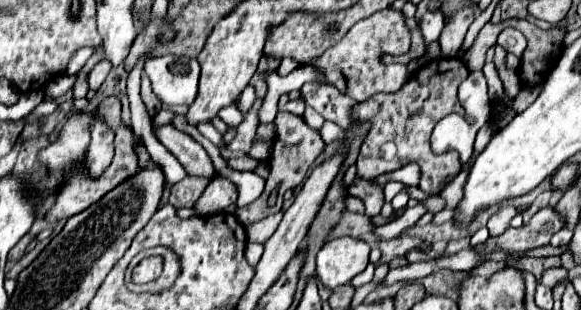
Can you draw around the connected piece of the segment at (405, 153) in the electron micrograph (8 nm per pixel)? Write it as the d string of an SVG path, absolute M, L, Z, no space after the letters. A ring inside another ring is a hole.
M437 59L427 63L417 75L413 75L401 91L397 93L379 93L369 97L365 103L357 103L355 117L359 121L371 121L371 131L361 147L359 159L357 159L357 175L365 179L375 179L383 173L391 173L395 169L401 169L407 163L417 163L421 167L421 185L419 189L429 195L439 195L439 185L445 177L455 177L461 171L459 165L459 153L449 151L443 155L435 155L429 145L429 137L433 127L439 119L443 119L449 113L463 115L469 123L473 123L473 117L461 109L461 103L457 99L457 87L461 81L469 75L467 67L461 59ZM447 107L447 113L445 113ZM385 145L395 147L395 155L387 159L383 155Z

